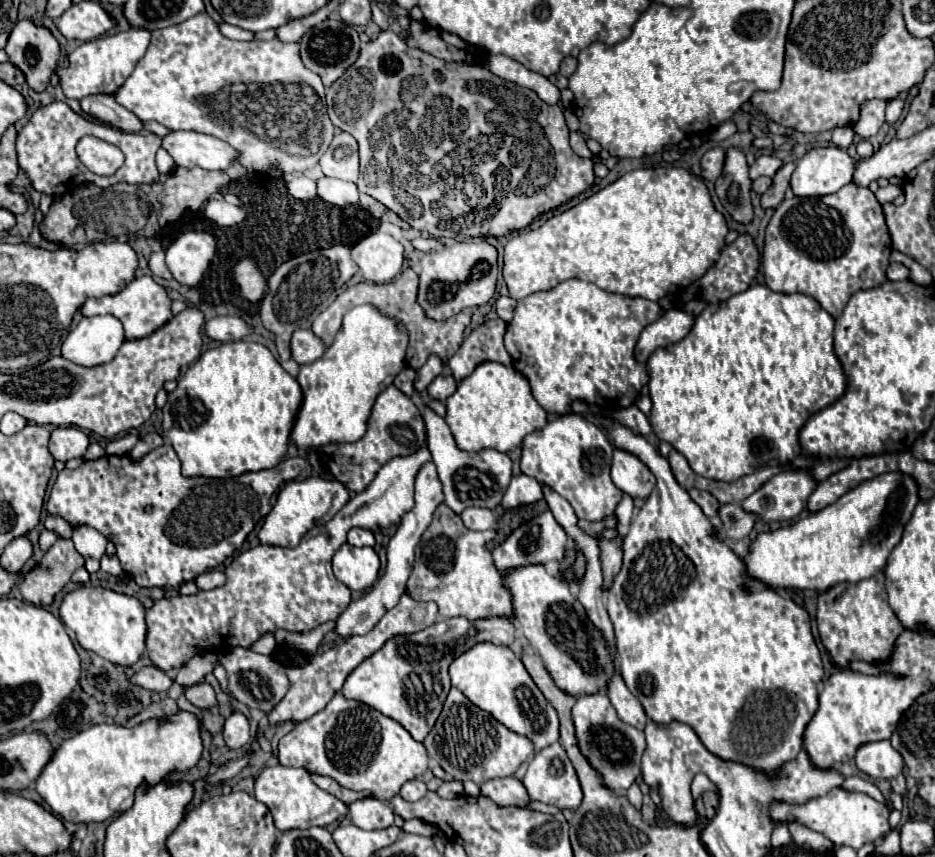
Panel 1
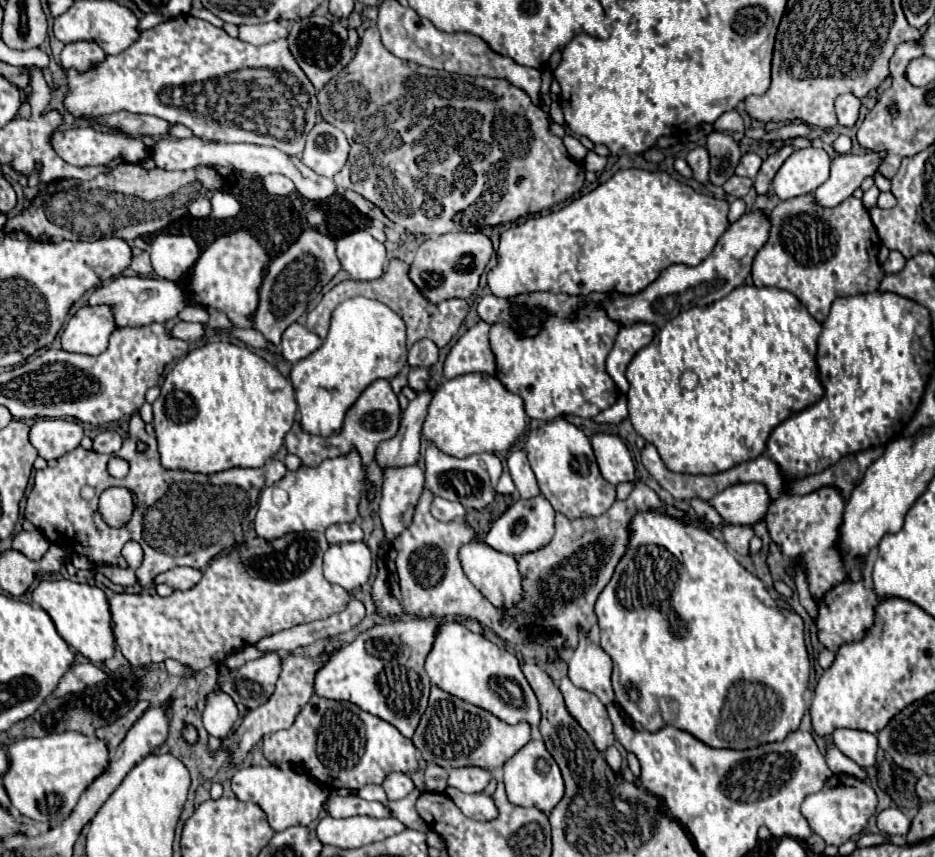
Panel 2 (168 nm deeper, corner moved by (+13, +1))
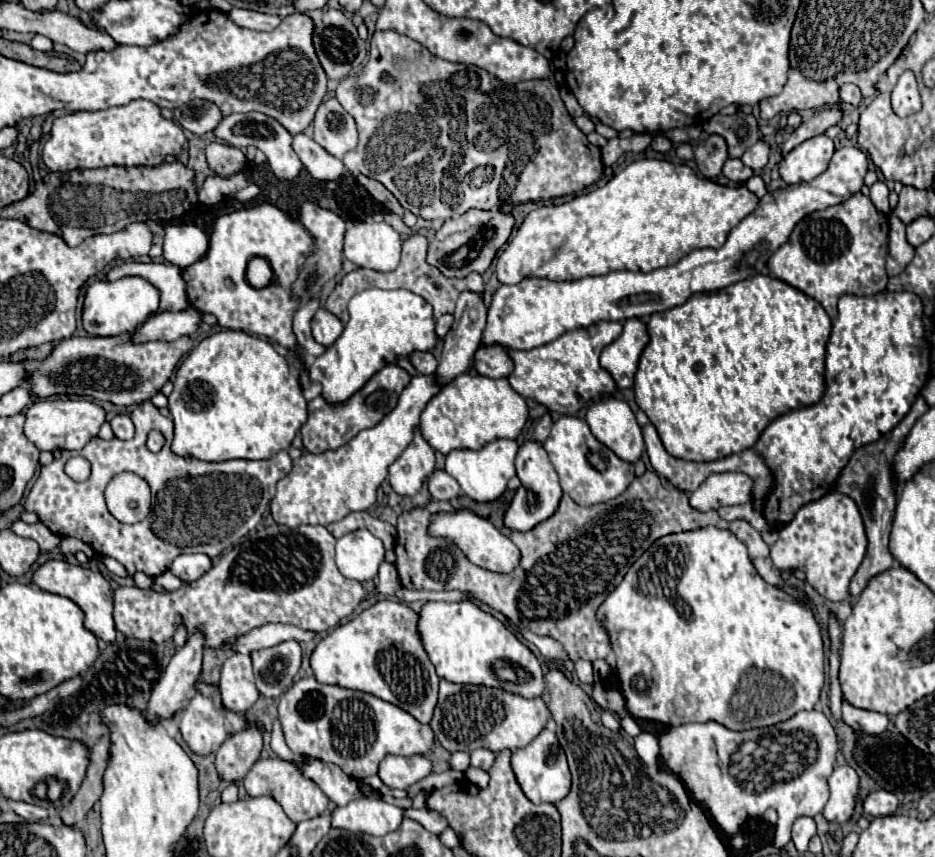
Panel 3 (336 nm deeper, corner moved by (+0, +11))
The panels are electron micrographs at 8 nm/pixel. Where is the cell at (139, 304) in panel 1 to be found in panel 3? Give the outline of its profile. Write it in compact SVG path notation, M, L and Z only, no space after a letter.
M125 261L125 263L115 265L107 273L107 279L117 281L127 275L139 275L139 277L153 281L153 285L157 285L157 289L161 291L161 309L159 311L183 311L189 307L181 269L177 269L175 265L153 263L153 261L151 263Z

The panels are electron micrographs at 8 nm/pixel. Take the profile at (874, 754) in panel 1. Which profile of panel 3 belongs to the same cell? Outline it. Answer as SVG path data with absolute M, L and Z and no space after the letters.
M843 701L843 721L853 727L853 729L859 729L863 733L883 733L887 729L887 715L883 713L877 713L877 711L867 711L867 709L859 709L859 707L853 707L851 703Z

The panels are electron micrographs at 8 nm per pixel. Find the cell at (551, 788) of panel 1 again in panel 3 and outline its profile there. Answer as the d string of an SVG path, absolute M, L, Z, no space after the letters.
M543 729L527 747L517 749L511 757L511 767L513 767L513 773L515 773L517 783L521 785L523 793L533 803L545 803L545 801L557 803L571 789L571 773L569 773L569 767L567 767L565 751L557 741L555 731Z

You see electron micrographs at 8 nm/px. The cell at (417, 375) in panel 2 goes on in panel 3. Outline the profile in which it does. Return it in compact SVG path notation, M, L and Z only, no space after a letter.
M413 351L413 353L409 355L409 361L411 361L413 367L415 367L419 373L423 373L423 375L431 375L431 373L435 373L435 369L437 369L437 361L435 361L435 357L433 357L431 353Z

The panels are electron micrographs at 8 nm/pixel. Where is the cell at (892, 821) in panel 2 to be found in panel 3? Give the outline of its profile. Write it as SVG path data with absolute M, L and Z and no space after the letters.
M883 789L869 793L863 801L863 811L865 811L865 815L871 815L871 817L891 815L891 813L895 813L895 809L897 809L897 797Z

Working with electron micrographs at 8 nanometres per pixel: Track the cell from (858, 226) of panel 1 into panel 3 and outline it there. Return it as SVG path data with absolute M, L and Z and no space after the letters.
M855 193L847 201L833 205L823 211L815 211L801 219L797 227L793 229L787 243L783 243L769 259L769 275L777 277L791 287L799 289L801 293L813 297L823 305L827 315L831 319L837 317L837 301L841 295L875 295L879 291L885 291L887 285L887 273L885 273L885 257L887 257L887 235L889 235L889 221L883 213L875 209L869 197Z

